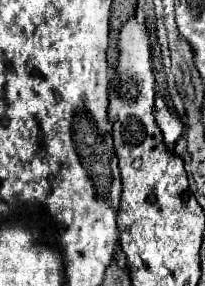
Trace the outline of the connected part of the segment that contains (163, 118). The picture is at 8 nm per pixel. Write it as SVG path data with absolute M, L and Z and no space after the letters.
M161 96L155 98L155 120L165 136L165 144L171 148L177 138L183 134L183 122L179 120L179 116L175 112L171 112L165 104L165 100Z

